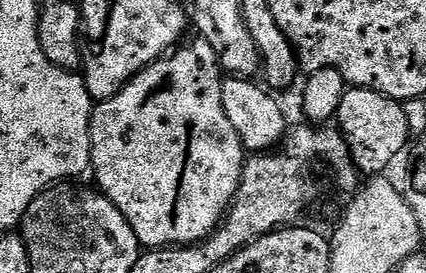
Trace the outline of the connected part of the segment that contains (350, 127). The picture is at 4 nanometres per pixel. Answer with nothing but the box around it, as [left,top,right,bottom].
[336,87,410,178]

